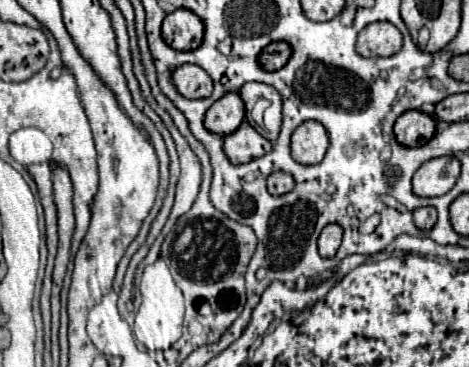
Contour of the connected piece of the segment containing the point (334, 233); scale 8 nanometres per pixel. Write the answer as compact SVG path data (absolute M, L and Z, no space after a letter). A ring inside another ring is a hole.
M328 224L318 238L318 252L322 258L332 258L342 242L342 228L338 224Z

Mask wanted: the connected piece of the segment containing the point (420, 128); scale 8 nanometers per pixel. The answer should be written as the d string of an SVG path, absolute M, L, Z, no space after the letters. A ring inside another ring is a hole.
M418 110L404 112L394 124L394 136L402 146L422 146L436 134L436 118Z

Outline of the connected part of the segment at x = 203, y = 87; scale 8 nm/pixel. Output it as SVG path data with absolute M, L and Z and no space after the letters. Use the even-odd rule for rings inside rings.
M182 64L182 66L174 68L172 82L174 82L178 94L182 94L188 100L208 98L212 94L210 76L202 68L198 68L194 64Z

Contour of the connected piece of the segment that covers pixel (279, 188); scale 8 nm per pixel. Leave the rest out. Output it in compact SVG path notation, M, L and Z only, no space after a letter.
M274 172L268 176L268 192L272 196L282 196L294 188L294 178L286 172Z

